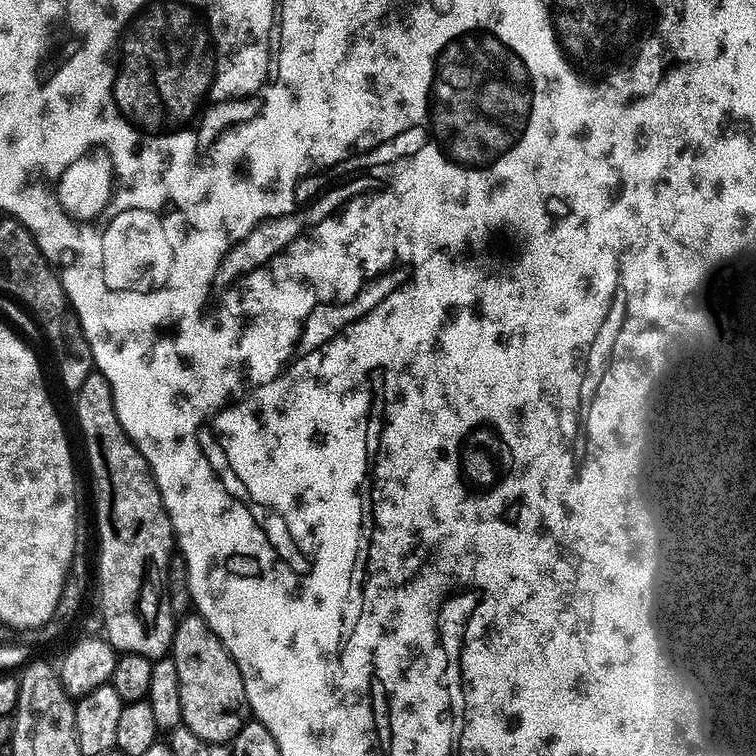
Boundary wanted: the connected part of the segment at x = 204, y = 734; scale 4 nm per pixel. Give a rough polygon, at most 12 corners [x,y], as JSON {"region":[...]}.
{"region":[[199,614],[172,629],[183,727],[227,745],[249,715],[242,674]]}

